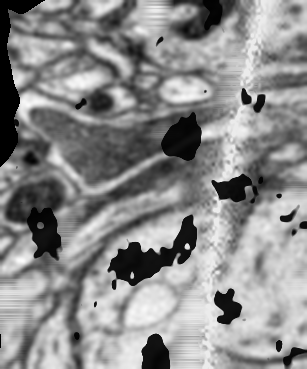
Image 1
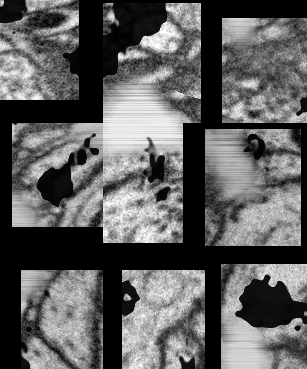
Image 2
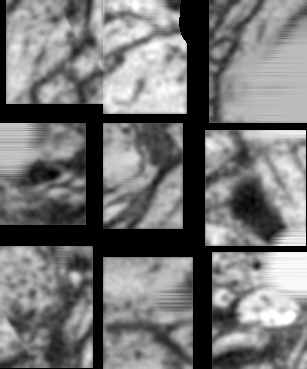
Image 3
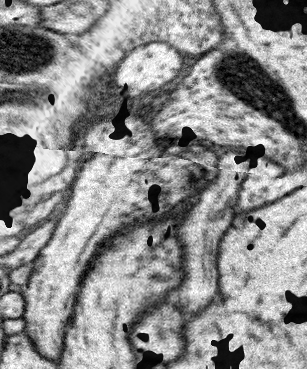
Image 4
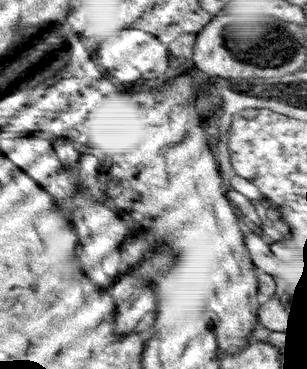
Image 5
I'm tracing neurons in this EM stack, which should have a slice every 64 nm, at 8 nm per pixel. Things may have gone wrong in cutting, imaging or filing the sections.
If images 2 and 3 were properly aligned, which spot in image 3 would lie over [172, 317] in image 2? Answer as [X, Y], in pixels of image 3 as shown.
[52, 72]

